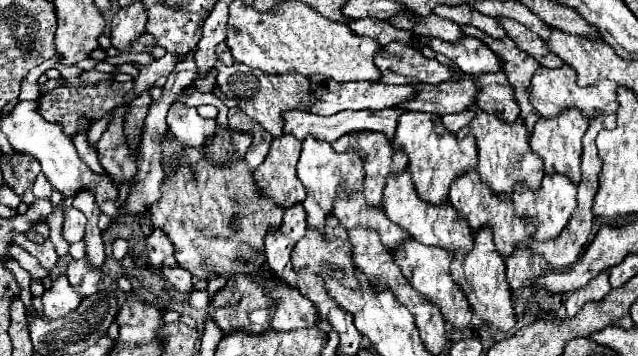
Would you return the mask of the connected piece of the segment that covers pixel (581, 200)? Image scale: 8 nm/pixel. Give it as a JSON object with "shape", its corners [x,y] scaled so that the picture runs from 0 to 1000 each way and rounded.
{"shape":[[[936,320],[936,331],[929,331],[923,343],[923,360],[914,382],[914,444],[911,444],[911,478],[914,478],[914,500],[908,511],[908,539],[904,539],[904,590],[898,596],[898,612],[892,618],[892,635],[886,635],[886,646],[873,663],[873,669],[864,669],[861,680],[832,680],[832,702],[848,713],[861,742],[864,753],[886,753],[886,747],[895,747],[908,730],[908,713],[914,702],[914,691],[920,685],[920,669],[926,657],[926,640],[929,640],[929,556],[936,545],[936,506],[939,506],[939,483],[942,483],[942,449],[939,449],[939,433],[936,433],[936,410],[933,410],[933,388],[939,376],[939,365],[945,360],[961,360],[964,354],[964,320]]]}

